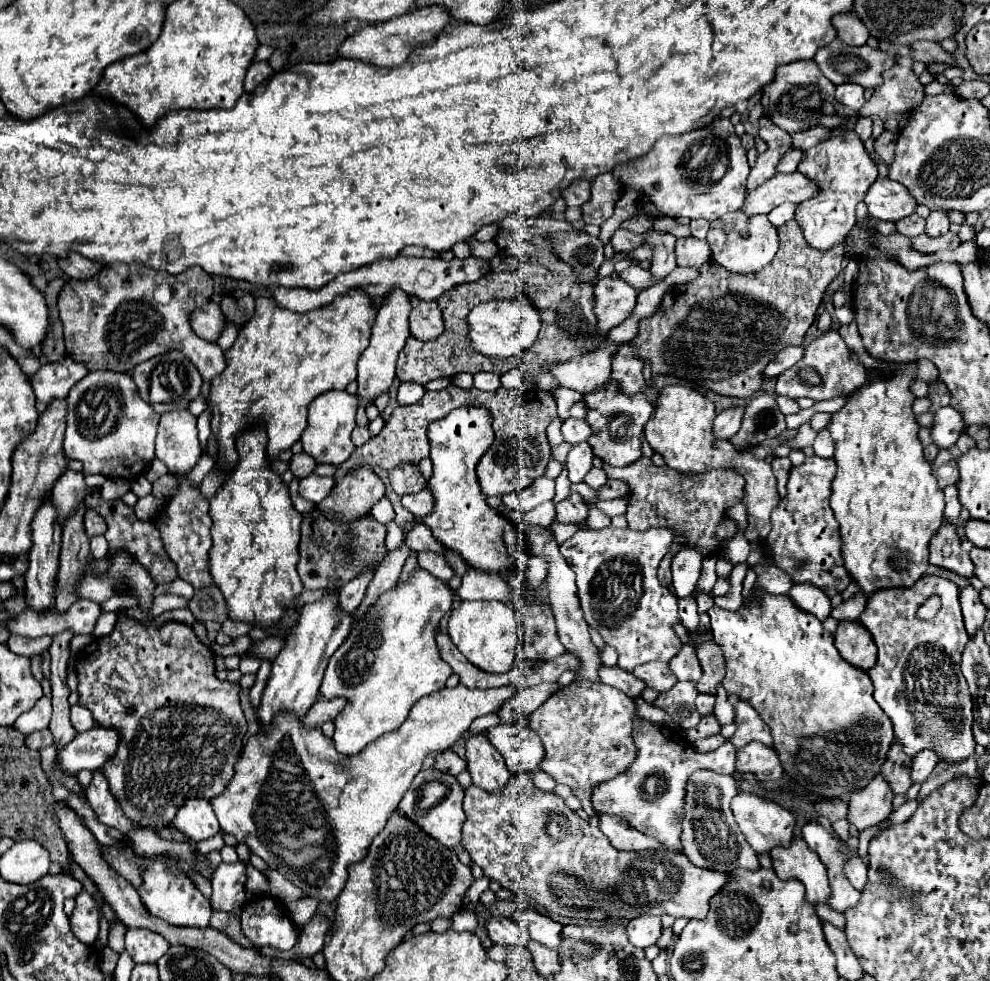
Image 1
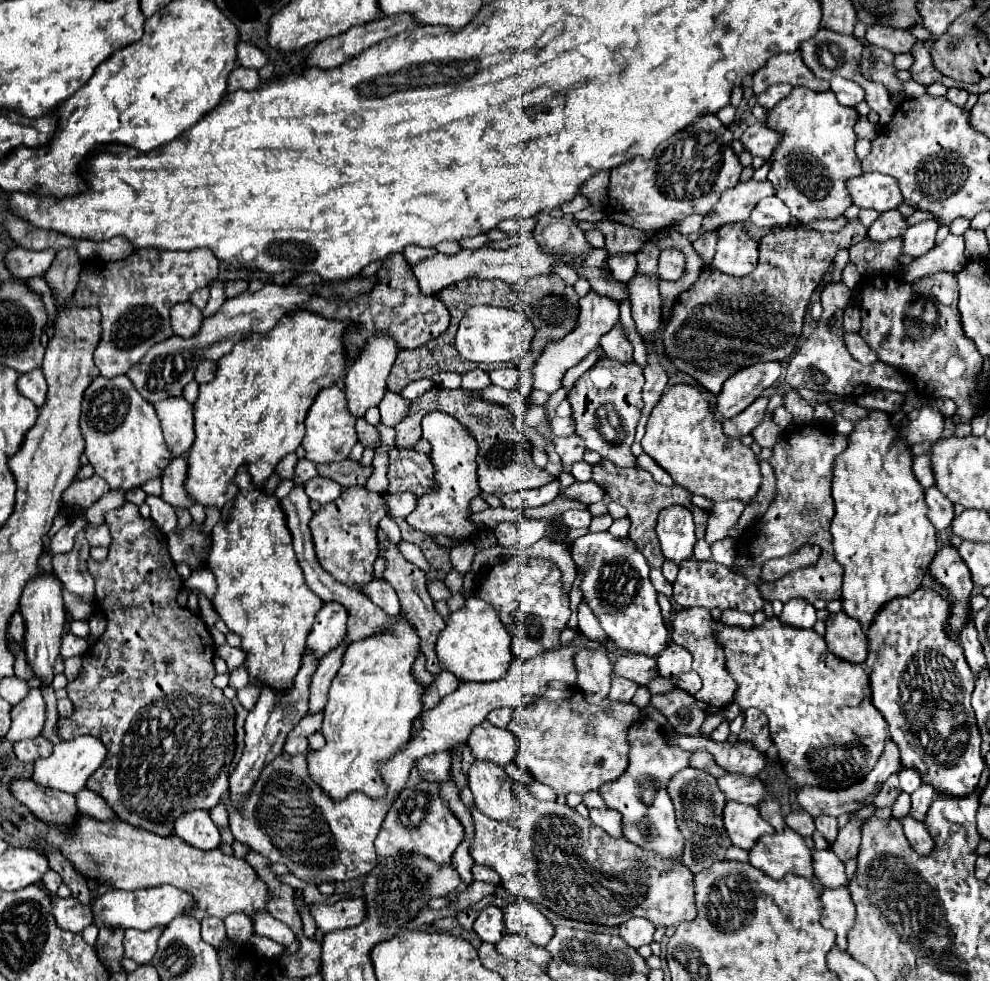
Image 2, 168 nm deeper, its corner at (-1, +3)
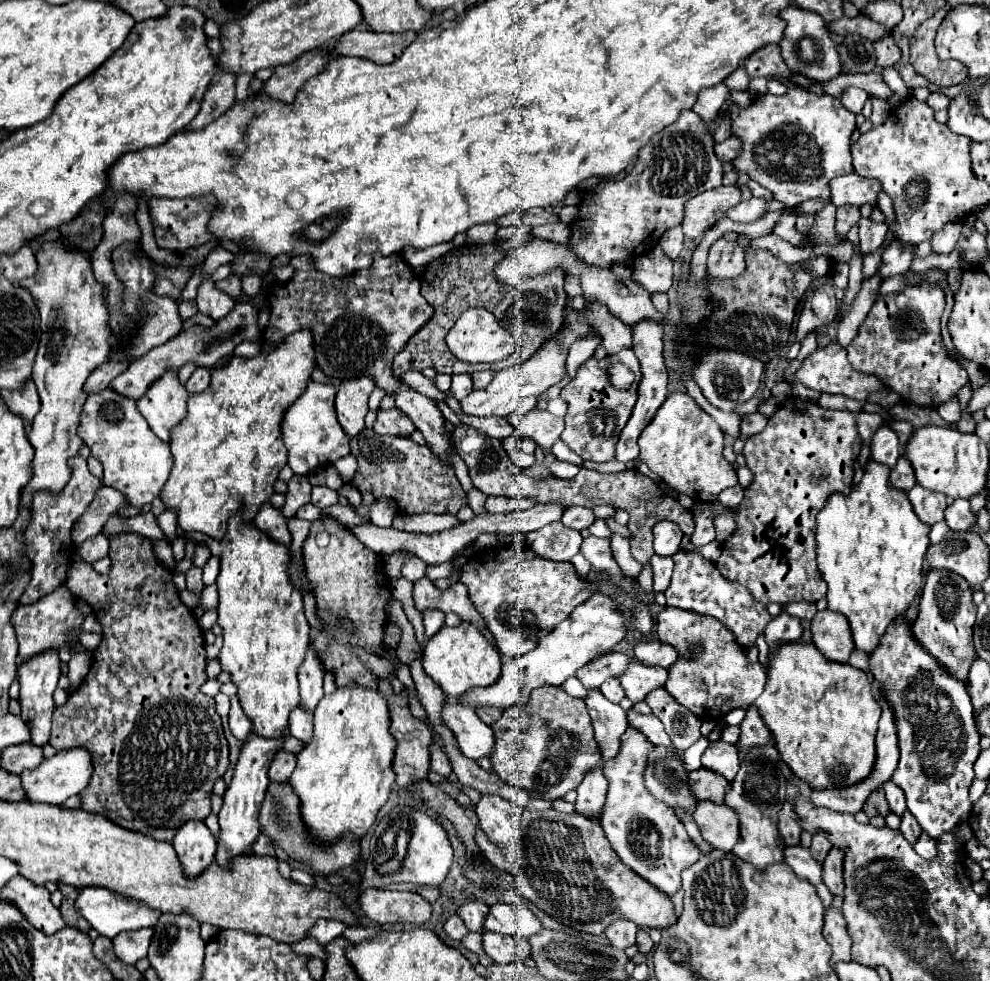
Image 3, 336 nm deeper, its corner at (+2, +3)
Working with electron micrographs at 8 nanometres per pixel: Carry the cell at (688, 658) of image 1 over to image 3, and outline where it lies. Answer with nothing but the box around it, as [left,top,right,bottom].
[635,641,679,669]

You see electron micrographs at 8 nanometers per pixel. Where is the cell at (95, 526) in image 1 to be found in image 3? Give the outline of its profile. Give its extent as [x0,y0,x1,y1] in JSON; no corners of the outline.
[79,533,109,563]

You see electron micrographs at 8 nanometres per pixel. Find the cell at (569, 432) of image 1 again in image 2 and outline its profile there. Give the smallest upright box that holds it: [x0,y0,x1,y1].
[550,417,574,437]

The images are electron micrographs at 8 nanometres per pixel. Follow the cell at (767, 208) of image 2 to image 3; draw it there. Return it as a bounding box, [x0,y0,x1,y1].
[729,197,783,223]

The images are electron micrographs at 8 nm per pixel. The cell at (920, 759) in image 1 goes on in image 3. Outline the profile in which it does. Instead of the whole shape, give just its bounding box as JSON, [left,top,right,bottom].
[883,781,907,815]

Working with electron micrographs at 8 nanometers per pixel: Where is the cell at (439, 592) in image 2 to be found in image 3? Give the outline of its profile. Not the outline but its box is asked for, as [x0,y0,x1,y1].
[401,557,425,581]

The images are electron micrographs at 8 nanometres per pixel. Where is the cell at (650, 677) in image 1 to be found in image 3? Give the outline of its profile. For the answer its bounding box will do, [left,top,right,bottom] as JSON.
[577,653,631,687]

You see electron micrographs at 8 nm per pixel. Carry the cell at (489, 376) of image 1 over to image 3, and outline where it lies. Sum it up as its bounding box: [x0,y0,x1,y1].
[451,375,473,401]

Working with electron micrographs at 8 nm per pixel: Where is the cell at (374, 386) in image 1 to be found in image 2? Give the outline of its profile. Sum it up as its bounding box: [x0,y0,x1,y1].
[344,337,398,417]

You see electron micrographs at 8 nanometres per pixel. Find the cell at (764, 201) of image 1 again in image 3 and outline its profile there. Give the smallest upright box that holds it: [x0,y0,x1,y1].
[683,185,741,239]

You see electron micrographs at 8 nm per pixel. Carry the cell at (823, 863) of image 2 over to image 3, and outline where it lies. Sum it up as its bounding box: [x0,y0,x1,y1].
[785,847,833,907]

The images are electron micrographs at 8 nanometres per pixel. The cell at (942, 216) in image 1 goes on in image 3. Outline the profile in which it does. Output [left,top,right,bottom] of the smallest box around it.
[879,239,915,277]

